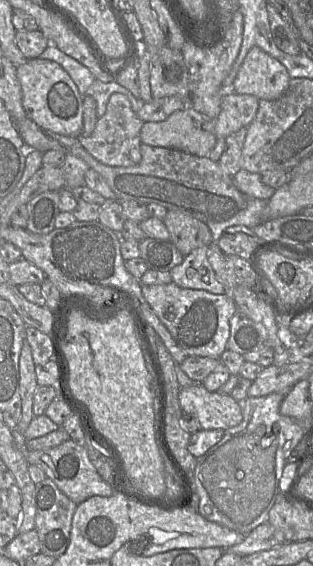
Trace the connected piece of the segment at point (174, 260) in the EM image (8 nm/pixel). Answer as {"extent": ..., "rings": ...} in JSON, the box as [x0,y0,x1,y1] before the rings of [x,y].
{"extent":[139,237,184,271],"rings":[[[145,237],[139,242],[140,257],[148,269],[169,271],[181,264],[184,257],[171,240]]]}

